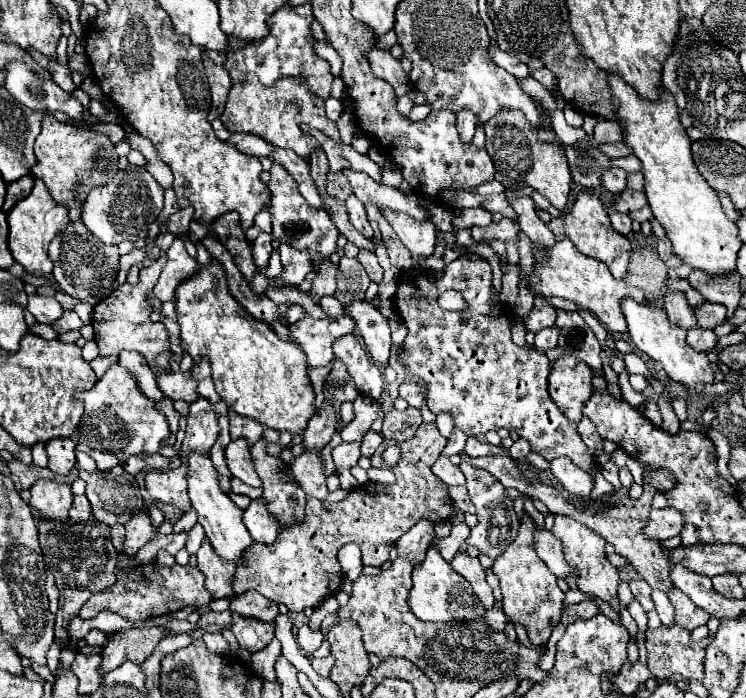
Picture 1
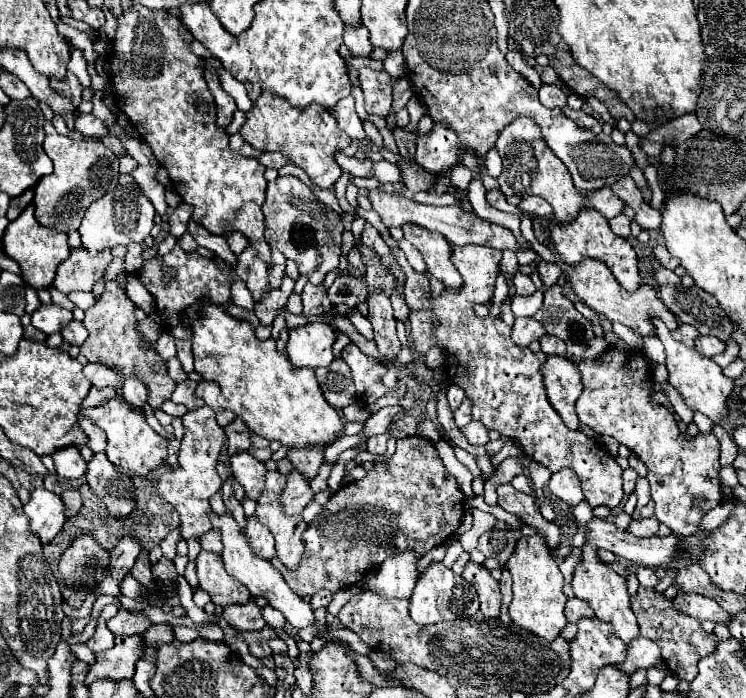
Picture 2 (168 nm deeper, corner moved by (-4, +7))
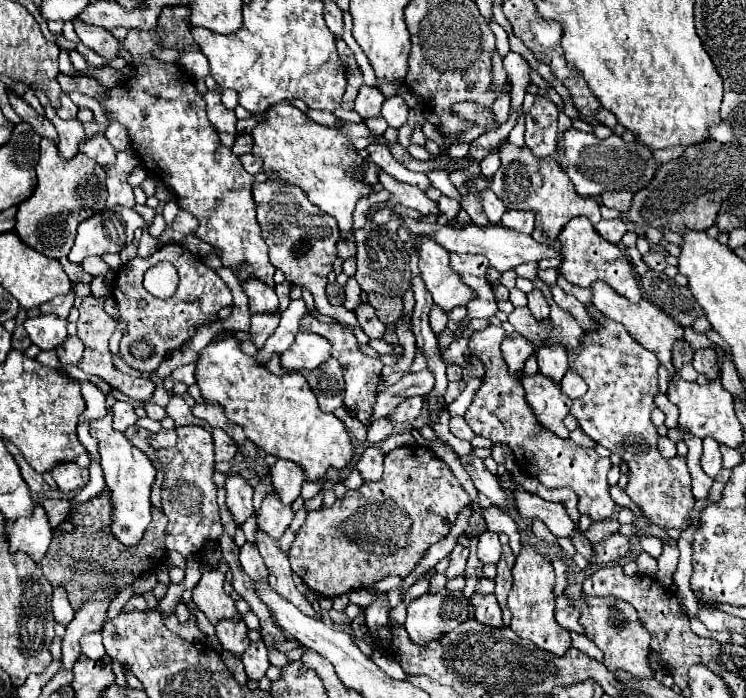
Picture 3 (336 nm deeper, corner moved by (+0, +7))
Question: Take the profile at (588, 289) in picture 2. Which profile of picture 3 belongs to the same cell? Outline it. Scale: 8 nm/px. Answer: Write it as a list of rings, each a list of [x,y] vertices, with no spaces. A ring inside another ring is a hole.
[[[603,282],[591,284],[591,292],[593,292],[591,304],[593,304],[603,316],[607,316],[609,320],[621,322],[621,324],[627,328],[627,332],[629,332],[643,348],[651,350],[651,352],[659,358],[659,362],[667,368],[669,372],[669,381],[671,381],[675,372],[671,348],[673,348],[675,340],[683,338],[683,328],[681,328],[673,318],[669,318],[661,308],[657,308],[655,304],[651,304],[651,302],[645,300],[645,298],[643,298],[641,302],[633,304],[633,302],[629,302],[625,296],[619,296],[611,286],[607,286],[607,284],[603,284]]]

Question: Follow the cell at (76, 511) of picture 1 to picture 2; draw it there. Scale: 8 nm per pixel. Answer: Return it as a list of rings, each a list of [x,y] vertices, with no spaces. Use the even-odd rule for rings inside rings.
[[[67,490],[67,492],[63,492],[63,494],[61,494],[61,500],[63,500],[63,504],[65,504],[65,516],[67,516],[67,518],[79,512],[79,508],[81,508],[81,494],[79,494],[77,490]]]

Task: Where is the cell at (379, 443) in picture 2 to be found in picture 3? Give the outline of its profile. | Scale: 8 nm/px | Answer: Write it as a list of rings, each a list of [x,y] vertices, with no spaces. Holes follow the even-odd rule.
[[[379,446],[365,448],[365,452],[361,454],[361,458],[357,462],[357,468],[359,468],[365,482],[379,480],[383,474],[383,454],[381,454]]]

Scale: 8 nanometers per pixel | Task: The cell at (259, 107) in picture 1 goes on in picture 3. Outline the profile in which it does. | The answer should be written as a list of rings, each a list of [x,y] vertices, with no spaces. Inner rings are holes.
[[[281,100],[269,106],[253,128],[251,136],[253,154],[263,156],[265,160],[265,174],[269,178],[285,180],[299,186],[315,206],[337,220],[341,234],[347,236],[351,230],[351,214],[357,200],[371,194],[371,186],[365,186],[361,180],[355,178],[363,162],[355,146],[337,130],[315,124],[289,100]]]

